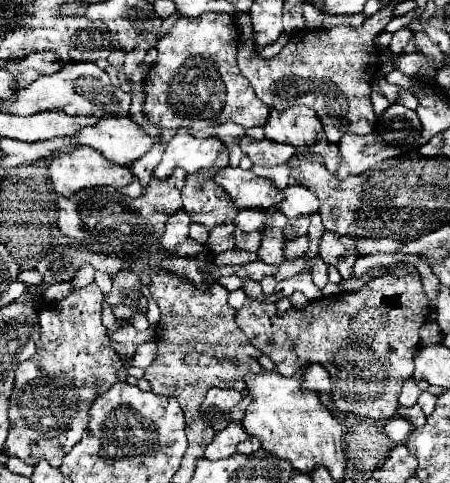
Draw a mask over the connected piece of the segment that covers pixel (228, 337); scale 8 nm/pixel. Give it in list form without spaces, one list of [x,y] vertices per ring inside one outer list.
[[[160,270],[152,274],[150,294],[162,316],[156,324],[158,356],[146,368],[146,380],[150,382],[154,394],[174,396],[184,410],[188,434],[188,462],[184,462],[184,466],[188,466],[190,460],[204,456],[206,446],[216,434],[216,430],[212,430],[200,416],[200,404],[204,402],[206,392],[210,388],[246,392],[244,376],[248,372],[262,372],[262,366],[258,364],[262,352],[248,342],[242,330],[238,330],[234,322],[234,308],[224,298],[224,286],[212,284],[206,292],[200,292],[192,282]]]

